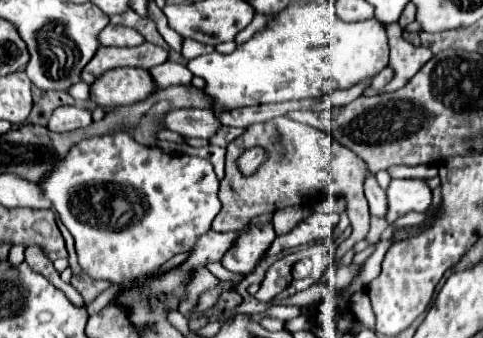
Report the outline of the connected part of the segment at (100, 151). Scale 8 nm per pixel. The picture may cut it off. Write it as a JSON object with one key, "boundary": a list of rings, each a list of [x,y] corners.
{"boundary":[[[115,133],[115,135],[101,135],[101,137],[91,137],[91,139],[85,139],[81,141],[79,145],[75,145],[69,155],[55,163],[53,171],[49,173],[49,177],[45,181],[39,183],[43,187],[43,191],[47,193],[47,197],[53,201],[53,209],[59,213],[59,219],[63,221],[63,225],[69,229],[69,233],[73,235],[75,239],[75,251],[77,251],[77,257],[79,257],[79,265],[81,269],[91,275],[93,279],[111,279],[115,283],[125,283],[129,279],[135,279],[135,277],[141,277],[145,273],[151,273],[155,269],[159,269],[163,263],[167,263],[173,255],[177,253],[185,253],[193,247],[193,243],[197,241],[197,237],[205,235],[209,229],[211,229],[211,223],[215,219],[215,215],[219,213],[221,209],[221,201],[217,197],[217,191],[219,191],[219,179],[213,171],[213,165],[207,161],[207,159],[201,159],[201,157],[191,157],[191,155],[185,155],[185,157],[173,157],[169,153],[163,153],[161,149],[155,149],[155,147],[143,147],[139,145],[129,133]]]}

